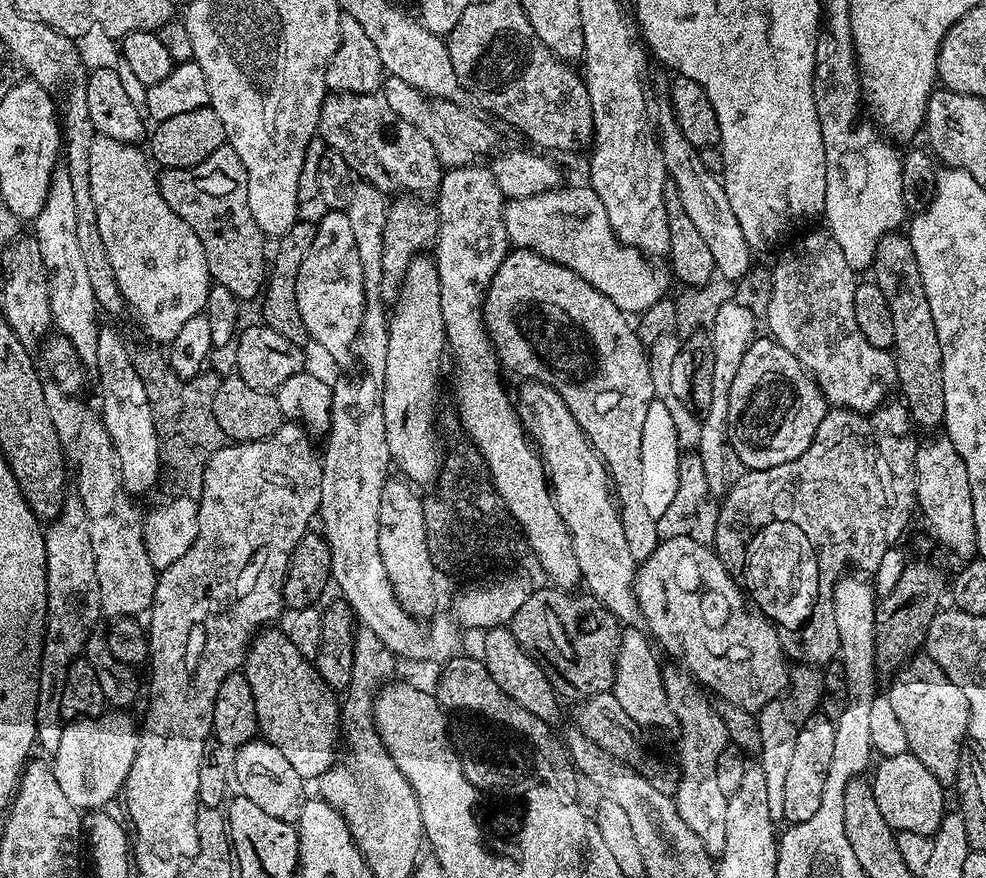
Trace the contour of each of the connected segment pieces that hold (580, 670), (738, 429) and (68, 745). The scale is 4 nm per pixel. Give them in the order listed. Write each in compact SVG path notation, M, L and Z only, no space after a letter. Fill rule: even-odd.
M547 587L529 591L526 602L518 606L518 614L510 621L510 627L518 646L544 667L546 678L550 678L557 693L565 701L585 702L611 689L622 625L587 595L575 600L567 591Z
M773 338L753 339L752 345L742 354L742 363L738 365L738 375L728 391L728 422L730 436L740 445L735 445L734 456L744 463L748 470L770 470L770 466L782 466L782 462L794 462L810 446L818 426L826 411L823 393L817 388L815 380L807 369L800 364L794 354Z
M111 710L105 711L99 716L86 716L82 720L73 720L71 722L65 723L64 729L62 730L62 742L58 742L58 750L54 753L51 753L50 763L52 765L52 773L54 778L58 780L58 787L61 788L62 794L66 794L66 802L70 802L74 807L81 810L100 810L105 806L108 806L108 803L112 799L119 797L124 790L124 783L126 778L130 774L130 766L134 766L134 758L138 754L138 746L136 741L138 739L138 724L131 720L124 712L111 712Z

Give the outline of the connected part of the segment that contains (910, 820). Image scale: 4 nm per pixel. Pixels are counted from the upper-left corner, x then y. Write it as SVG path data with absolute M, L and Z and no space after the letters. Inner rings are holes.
M912 752L883 757L875 765L870 776L874 802L878 802L878 810L882 818L886 818L888 825L896 832L909 832L933 837L936 835L940 823L946 815L944 808L945 785ZM873 775L873 776L872 776Z

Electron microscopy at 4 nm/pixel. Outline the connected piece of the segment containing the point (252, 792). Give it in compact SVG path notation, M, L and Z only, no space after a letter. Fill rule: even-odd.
M257 738L249 744L243 744L235 749L232 757L232 775L234 784L238 787L239 795L250 798L266 814L274 818L282 818L282 822L296 824L304 809L306 781L303 776L290 766L290 762L282 755L282 750L274 746L269 740Z

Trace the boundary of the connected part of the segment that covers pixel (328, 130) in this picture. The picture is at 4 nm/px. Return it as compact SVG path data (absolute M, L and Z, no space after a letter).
M338 92L324 97L324 105L320 111L320 126L318 136L324 140L331 151L342 154L346 158L349 169L356 172L361 181L373 184L383 194L411 194L421 198L428 198L439 189L440 179L445 174L438 155L434 152L429 139L422 131L416 129L405 118L390 108L383 94L371 92L370 94L350 94Z

